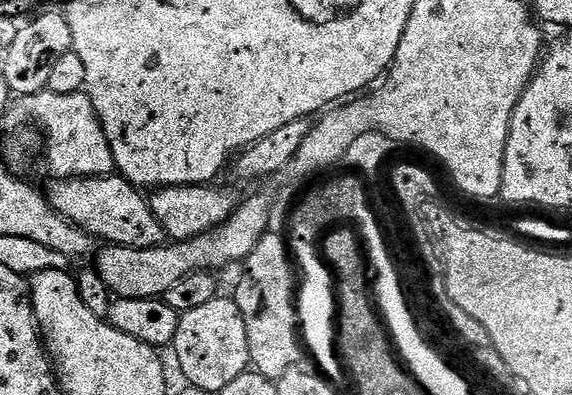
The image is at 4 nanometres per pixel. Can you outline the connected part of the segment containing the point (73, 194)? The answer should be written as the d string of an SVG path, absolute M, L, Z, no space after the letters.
M118 175L69 177L55 183L49 192L49 202L65 220L71 221L91 237L103 240L103 243L152 249L164 244L168 235L161 223L157 223L157 215L153 215L150 200L142 195L136 186Z

